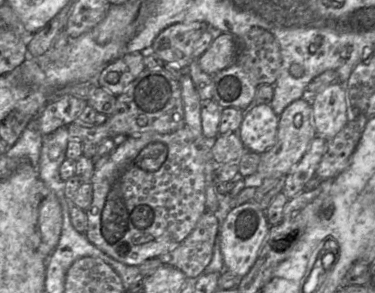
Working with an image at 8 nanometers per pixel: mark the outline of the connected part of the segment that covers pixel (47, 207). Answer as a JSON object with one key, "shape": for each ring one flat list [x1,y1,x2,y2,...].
{"shape":[[48,193,42,200,39,208,38,230,41,242,37,251,45,255,45,259,56,248,62,230,62,207,53,193]]}

